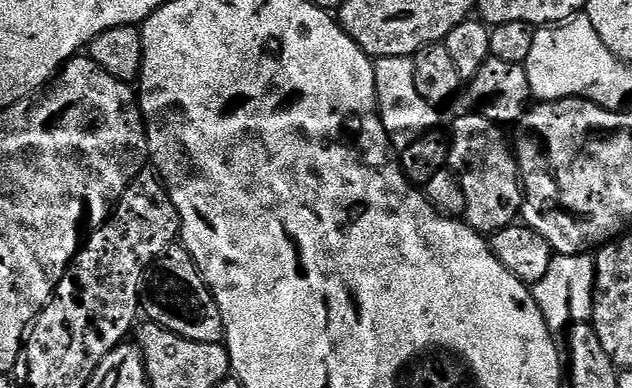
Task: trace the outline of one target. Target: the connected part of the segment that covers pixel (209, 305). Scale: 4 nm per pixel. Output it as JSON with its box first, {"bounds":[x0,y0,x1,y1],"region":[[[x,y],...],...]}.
{"bounds":[140,243,224,343],"region":[[[179,243],[162,250],[144,273],[140,302],[143,315],[148,315],[145,317],[151,323],[194,342],[224,343],[224,323],[218,302],[214,302],[212,291],[206,286],[194,258]]]}

